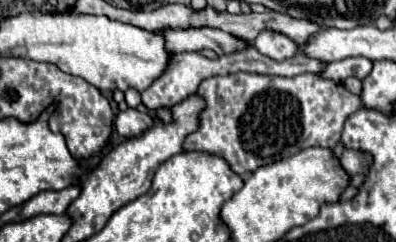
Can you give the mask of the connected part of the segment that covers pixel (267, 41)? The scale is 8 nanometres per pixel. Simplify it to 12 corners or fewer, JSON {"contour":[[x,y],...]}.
{"contour":[[263,30],[253,44],[273,60],[297,54],[297,44],[279,32]]}

